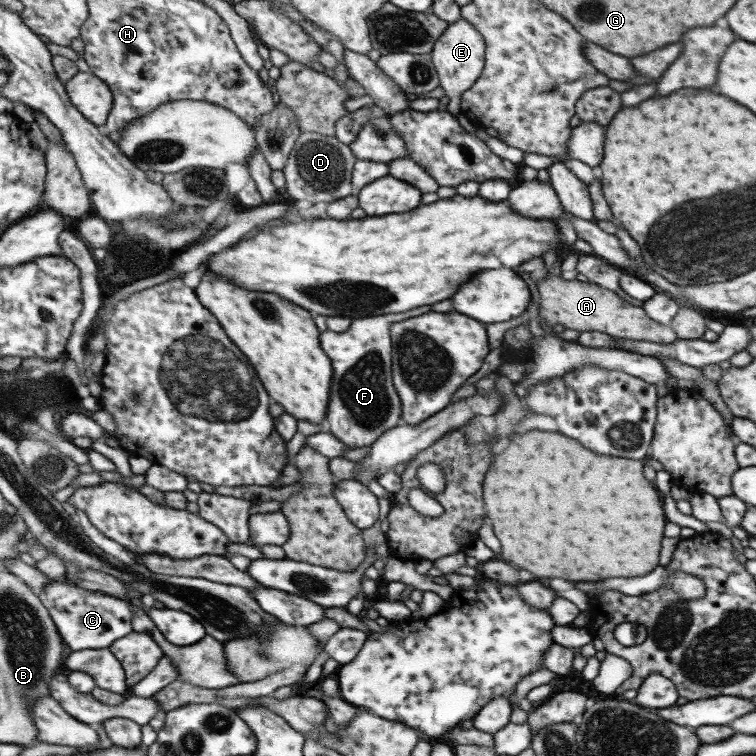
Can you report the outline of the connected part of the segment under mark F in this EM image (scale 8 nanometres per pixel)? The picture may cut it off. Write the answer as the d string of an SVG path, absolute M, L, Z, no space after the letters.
M429 306L409 310L405 314L387 314L351 319L348 329L335 333L325 329L319 333L321 350L330 360L332 379L329 400L323 420L326 429L350 449L369 447L388 428L401 424L400 398L392 385L389 325L429 312Z

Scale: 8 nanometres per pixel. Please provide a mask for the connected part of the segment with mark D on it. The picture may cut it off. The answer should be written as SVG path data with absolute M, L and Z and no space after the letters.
M316 132L300 133L281 169L284 188L294 201L307 200L314 204L343 198L354 192L350 176L355 161L348 145L339 142L334 136L323 136Z

